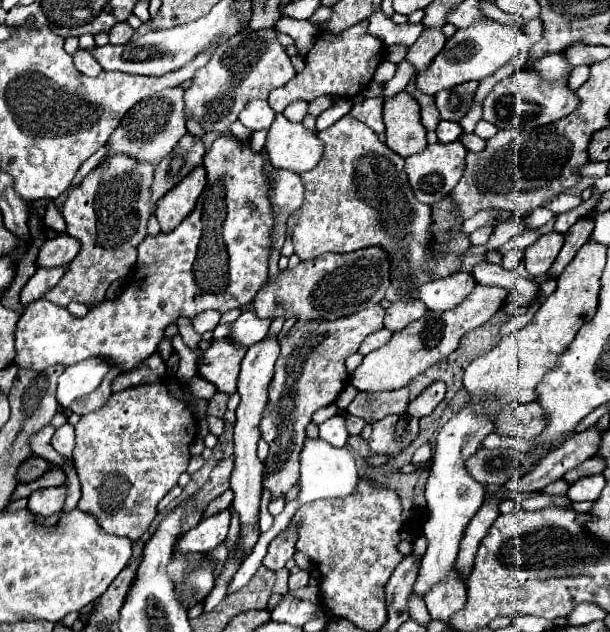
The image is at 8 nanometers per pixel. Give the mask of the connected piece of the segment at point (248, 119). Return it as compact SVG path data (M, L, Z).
M250 100L244 110L238 114L238 120L248 130L268 130L274 122L274 110L268 106L266 100Z

